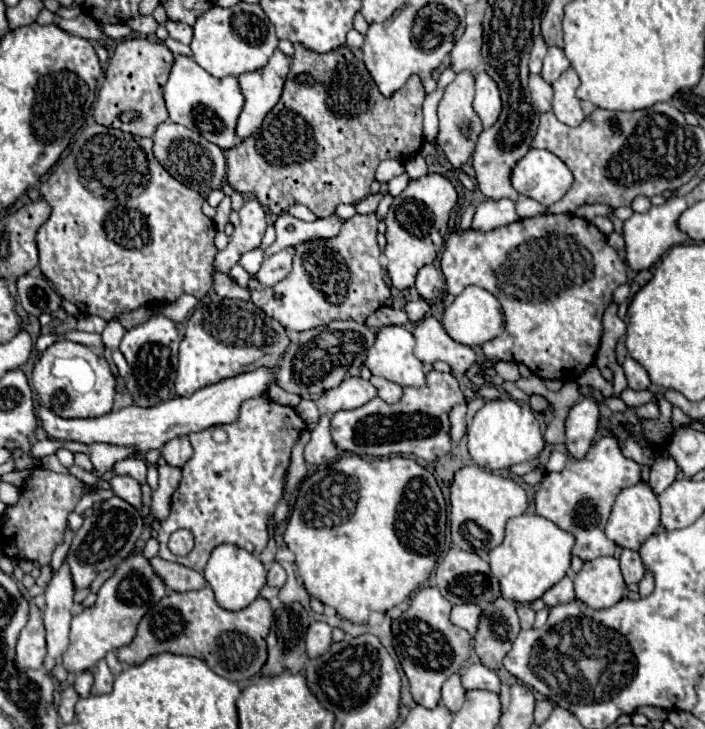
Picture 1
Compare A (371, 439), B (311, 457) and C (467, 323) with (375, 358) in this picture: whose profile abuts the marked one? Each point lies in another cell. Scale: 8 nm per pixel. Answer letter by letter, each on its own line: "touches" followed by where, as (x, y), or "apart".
A: touches (417, 387)
B: apart
C: apart

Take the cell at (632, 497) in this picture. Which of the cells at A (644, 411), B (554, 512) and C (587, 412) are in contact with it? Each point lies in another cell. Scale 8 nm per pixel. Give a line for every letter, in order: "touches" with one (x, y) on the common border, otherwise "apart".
A: apart
B: touches (610, 511)
C: apart

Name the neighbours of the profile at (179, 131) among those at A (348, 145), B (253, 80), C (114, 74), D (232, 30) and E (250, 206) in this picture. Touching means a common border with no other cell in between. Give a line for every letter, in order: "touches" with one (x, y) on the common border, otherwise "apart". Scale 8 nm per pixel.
A: touches (225, 166)
B: apart
C: touches (158, 125)
D: apart
E: apart

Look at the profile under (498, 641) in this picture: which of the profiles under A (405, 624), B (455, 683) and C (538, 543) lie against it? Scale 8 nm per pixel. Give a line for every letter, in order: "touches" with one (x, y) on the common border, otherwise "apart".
A: touches (471, 643)
B: apart
C: touches (508, 598)

